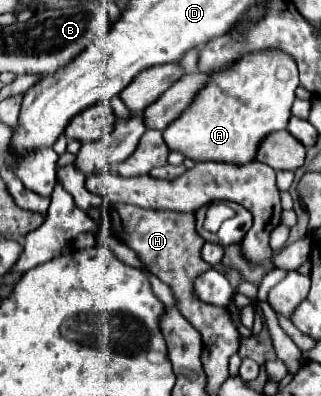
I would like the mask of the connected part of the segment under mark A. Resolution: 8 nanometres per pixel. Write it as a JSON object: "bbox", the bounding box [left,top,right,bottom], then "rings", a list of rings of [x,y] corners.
{"bbox":[162,51,298,165],"rings":[[[276,51],[250,53],[248,57],[244,57],[238,63],[234,63],[230,69],[224,69],[224,71],[212,75],[210,83],[198,93],[198,97],[194,97],[192,105],[172,125],[168,125],[164,129],[162,137],[164,137],[164,141],[166,141],[166,145],[168,145],[170,151],[178,151],[178,153],[182,153],[184,157],[188,157],[192,161],[222,161],[222,163],[232,163],[232,165],[246,165],[246,163],[250,163],[250,161],[256,159],[256,151],[258,151],[258,147],[260,147],[260,143],[264,141],[266,135],[270,135],[274,131],[280,131],[280,129],[286,129],[288,119],[290,119],[290,107],[292,107],[292,103],[296,99],[296,95],[294,95],[296,87],[298,87],[298,69],[296,69],[296,63],[292,61],[292,57],[284,57],[284,53],[276,53]]]}

